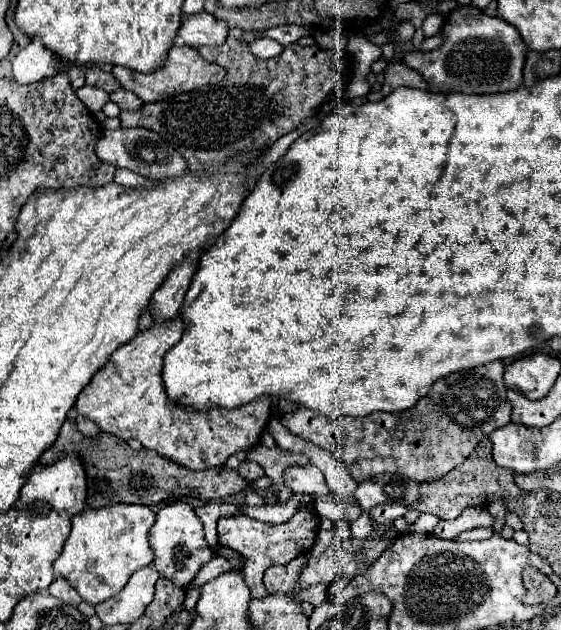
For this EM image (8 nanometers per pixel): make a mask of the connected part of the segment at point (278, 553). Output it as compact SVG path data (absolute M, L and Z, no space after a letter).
M302 505L298 513L284 525L266 525L262 521L256 521L244 515L222 517L218 519L218 543L244 557L242 575L246 585L250 587L251 598L261 599L268 594L262 580L264 571L274 563L290 563L298 555L308 553L316 541L318 525L320 525L320 515L310 505Z

